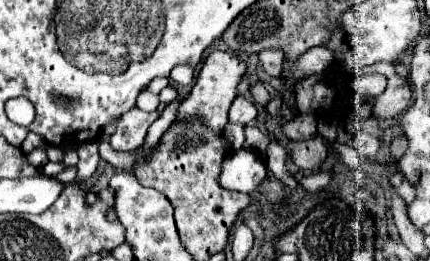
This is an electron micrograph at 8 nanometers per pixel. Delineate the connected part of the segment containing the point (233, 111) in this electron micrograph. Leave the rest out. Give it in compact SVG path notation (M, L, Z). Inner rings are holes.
M238 96L232 106L230 106L230 122L238 122L238 124L250 124L256 118L256 106L248 100L244 100L242 96Z

